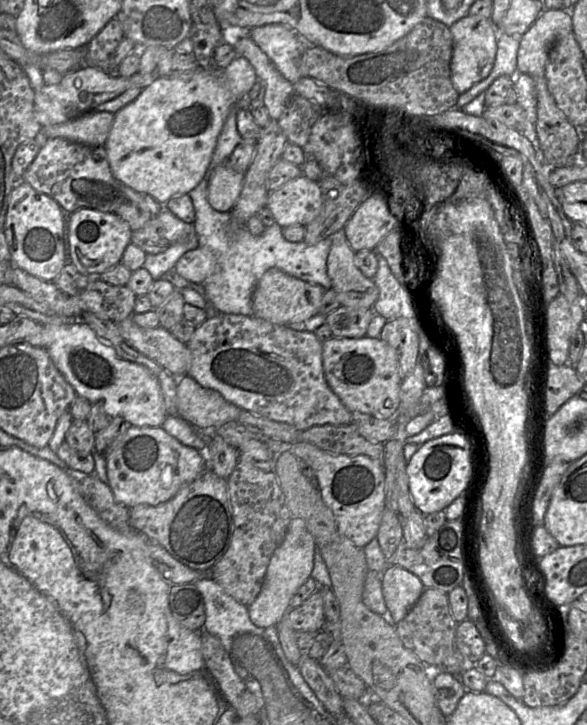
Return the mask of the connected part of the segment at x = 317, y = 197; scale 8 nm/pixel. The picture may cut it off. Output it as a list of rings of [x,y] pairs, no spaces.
[[[300,175],[270,192],[266,207],[281,228],[306,226],[321,211],[322,195],[319,184]]]

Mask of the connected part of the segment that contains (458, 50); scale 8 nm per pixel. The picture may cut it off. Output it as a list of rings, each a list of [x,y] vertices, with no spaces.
[[[470,15],[456,21],[450,27],[450,31],[453,39],[451,81],[460,95],[485,79],[492,71],[497,54],[499,32],[491,19]]]

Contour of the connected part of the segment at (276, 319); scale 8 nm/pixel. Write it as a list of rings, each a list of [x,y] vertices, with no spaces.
[[[271,268],[259,279],[252,294],[253,316],[277,325],[303,322],[319,313],[326,289],[293,277],[286,272]]]

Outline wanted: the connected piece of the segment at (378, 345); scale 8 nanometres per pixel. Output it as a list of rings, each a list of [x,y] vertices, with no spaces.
[[[332,336],[322,343],[325,379],[331,390],[352,413],[390,418],[400,406],[399,361],[396,351],[380,338]]]

